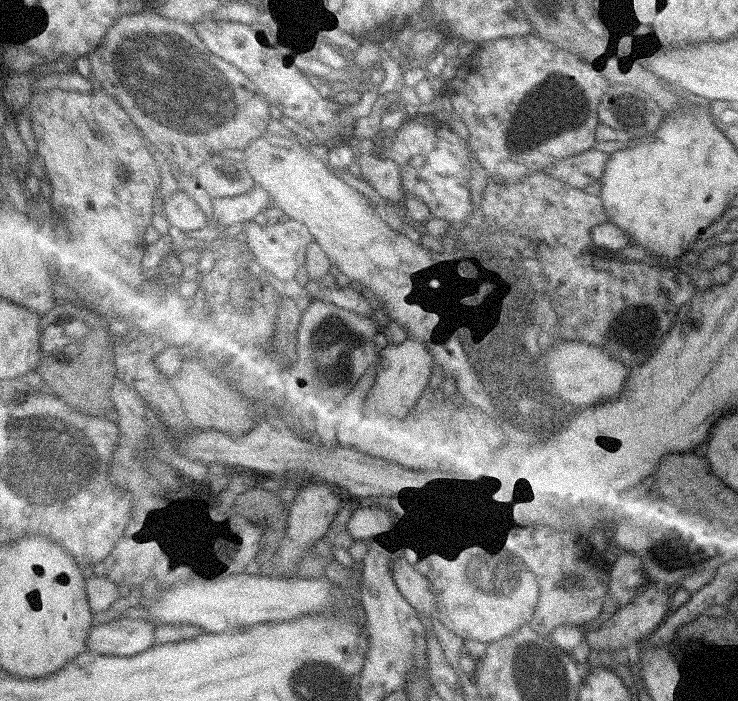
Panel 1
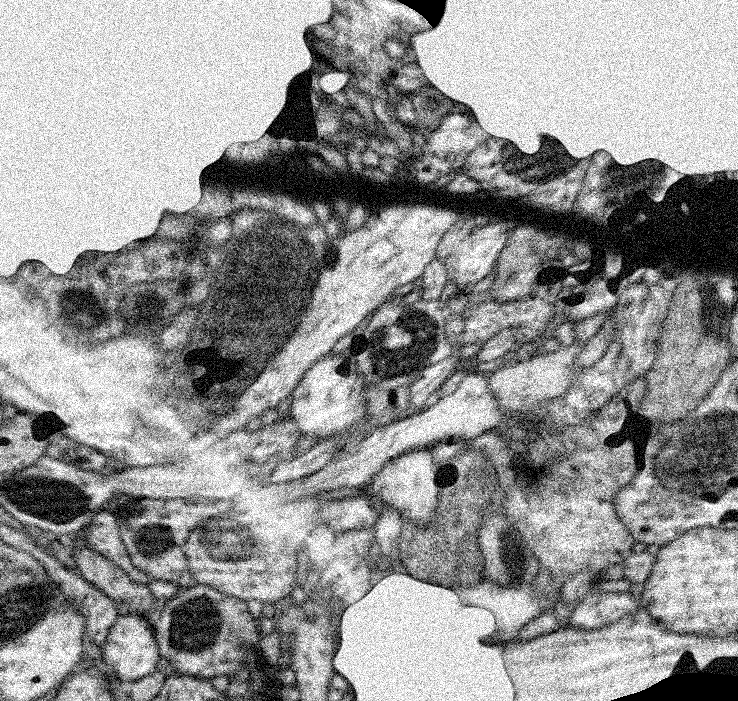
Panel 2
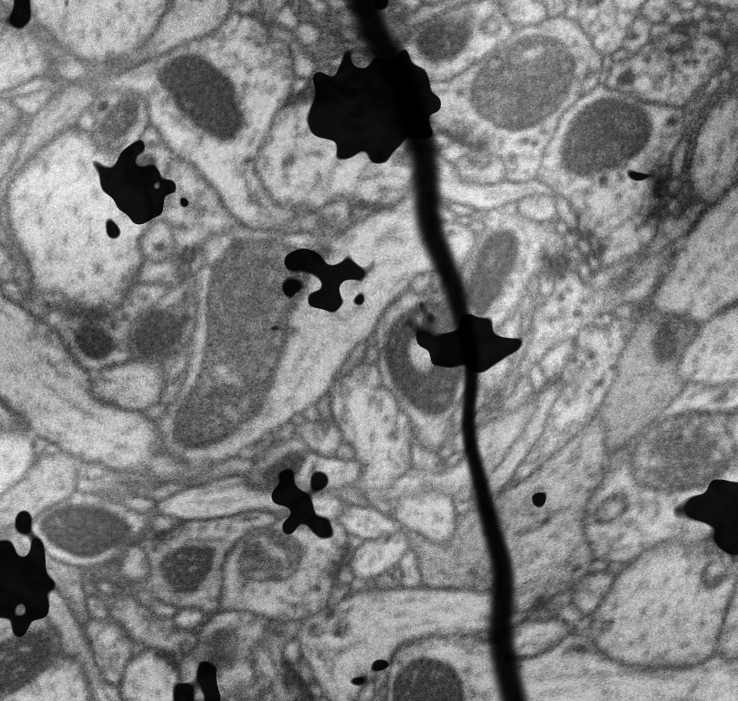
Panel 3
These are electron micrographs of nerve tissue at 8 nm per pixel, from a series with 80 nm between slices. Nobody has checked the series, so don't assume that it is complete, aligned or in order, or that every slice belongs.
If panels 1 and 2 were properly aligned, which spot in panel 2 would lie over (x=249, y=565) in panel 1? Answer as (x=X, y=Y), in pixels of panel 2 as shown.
(x=482, y=564)

